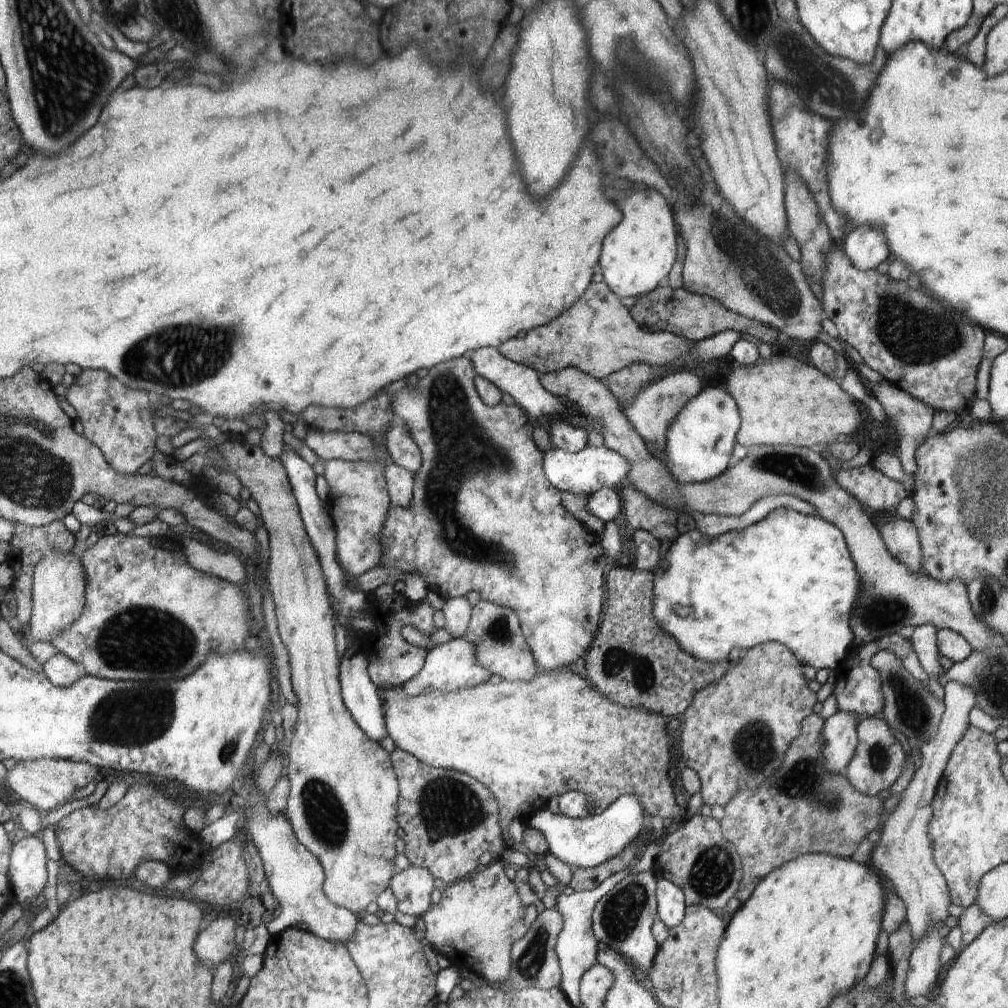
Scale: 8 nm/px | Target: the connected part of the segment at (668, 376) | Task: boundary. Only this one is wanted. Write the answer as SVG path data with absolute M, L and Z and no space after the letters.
M680 369L666 372L656 382L650 383L628 407L622 407L633 422L638 434L645 440L656 442L656 448L663 450L672 424L681 410L703 389L702 381L692 370Z

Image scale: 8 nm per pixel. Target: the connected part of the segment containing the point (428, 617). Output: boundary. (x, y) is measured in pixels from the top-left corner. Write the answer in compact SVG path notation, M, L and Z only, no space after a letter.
M374 594L370 595L370 598L370 610L369 612L367 610L362 617L372 618L377 626L374 634L370 635L370 639L359 644L358 650L367 658L370 678L383 696L383 692L388 688L402 688L406 681L416 677L425 666L429 649L406 642L405 637L401 634L401 628L404 625L412 625L420 630L434 630L434 612L426 602L414 603L408 597L393 595L380 598Z

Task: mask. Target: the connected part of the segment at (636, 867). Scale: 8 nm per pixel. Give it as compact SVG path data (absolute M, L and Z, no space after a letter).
M652 841L645 846L643 858L636 860L629 868L614 873L604 883L597 886L591 891L578 891L574 894L566 895L562 893L557 897L556 908L563 916L563 927L560 934L557 936L555 951L561 966L562 982L560 988L565 991L567 997L574 1003L574 1006L581 1004L579 997L579 988L582 975L592 966L597 963L597 944L599 940L592 932L593 926L593 910L598 901L610 892L620 880L626 878L632 873L641 873L646 870L656 870L658 866L658 858L660 857L660 845L658 841Z

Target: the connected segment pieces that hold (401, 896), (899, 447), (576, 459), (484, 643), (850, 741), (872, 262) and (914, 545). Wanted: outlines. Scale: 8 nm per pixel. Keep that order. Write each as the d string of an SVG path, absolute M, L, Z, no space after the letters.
M413 866L405 871L398 871L391 879L389 889L396 895L397 910L412 916L426 914L432 906L434 876L428 869Z
M862 379L868 392L872 392L873 396L880 402L884 412L887 414L887 423L893 426L895 435L895 453L900 459L904 472L915 474L917 469L916 449L920 443L929 435L929 430L933 425L933 411L925 402L914 398L906 391L899 389L888 381L881 384L874 384Z
M585 446L580 452L571 453L552 447L545 454L545 474L549 481L562 493L590 495L599 489L611 488L620 490L628 484L631 462L617 452L602 447Z
M481 599L472 607L469 625L463 637L475 644L477 662L492 674L499 674L506 681L532 681L536 676L536 662L520 628L517 614L508 607Z
M839 710L825 720L821 730L821 747L824 766L834 772L847 768L857 744L856 715Z
M875 225L850 231L844 240L844 254L861 271L876 269L890 255L886 237Z
M889 514L879 522L878 530L887 546L888 552L911 571L922 573L920 539L910 519Z

